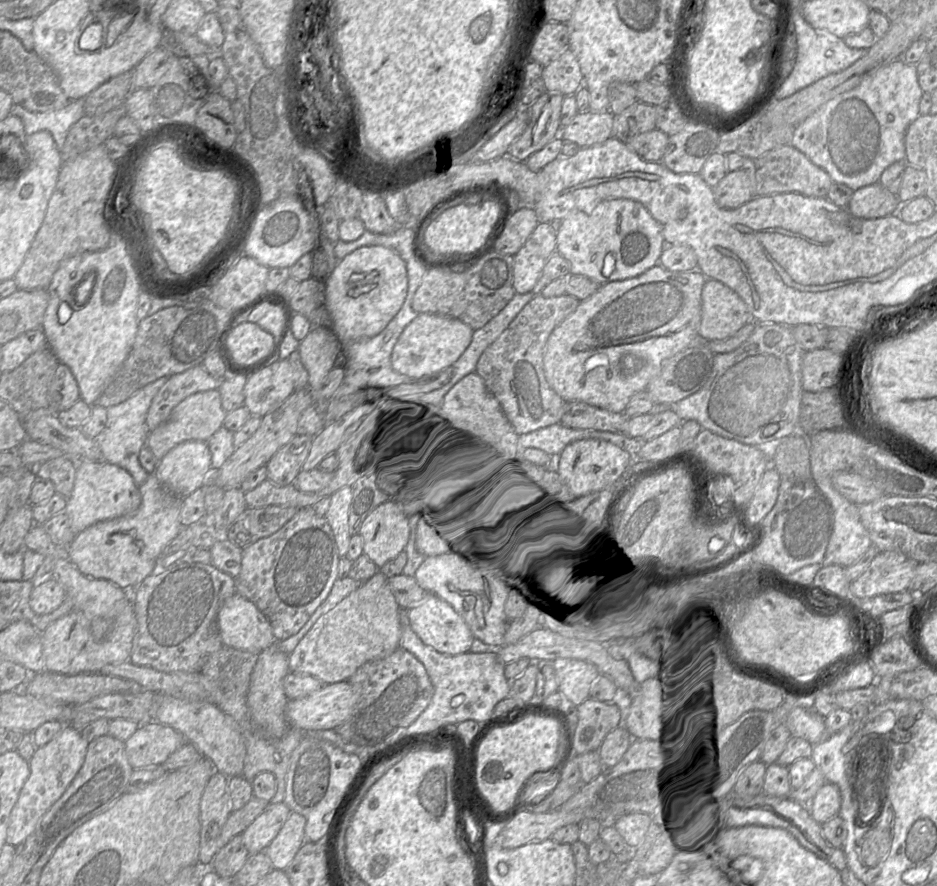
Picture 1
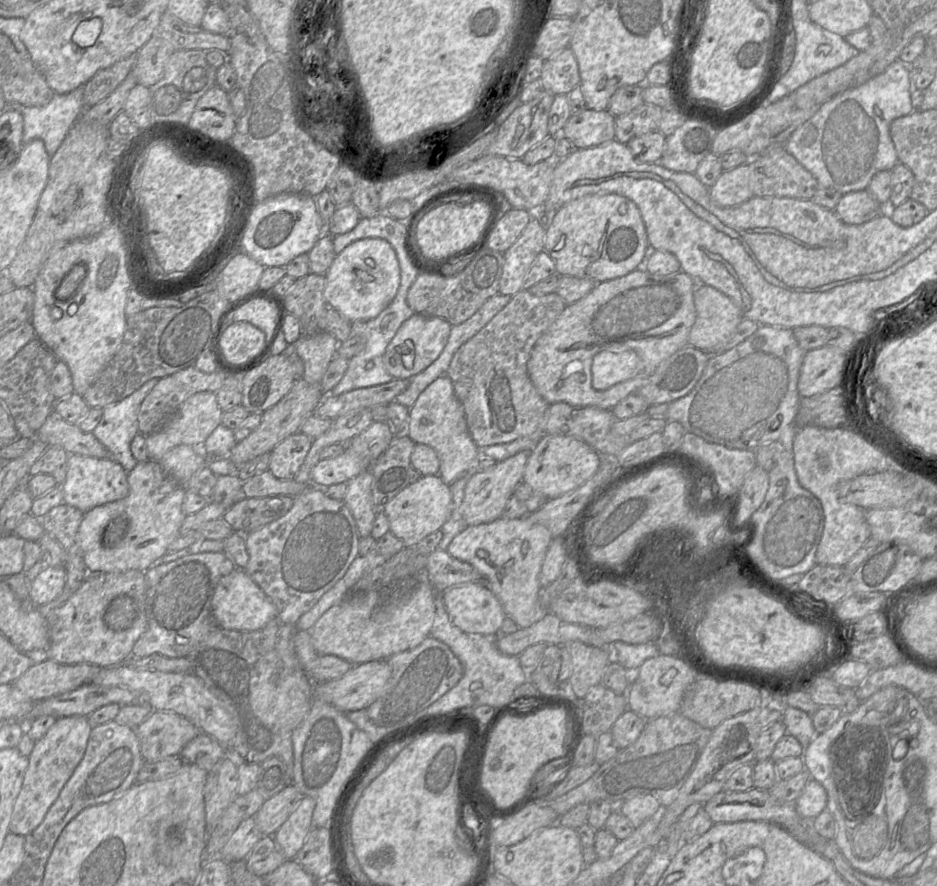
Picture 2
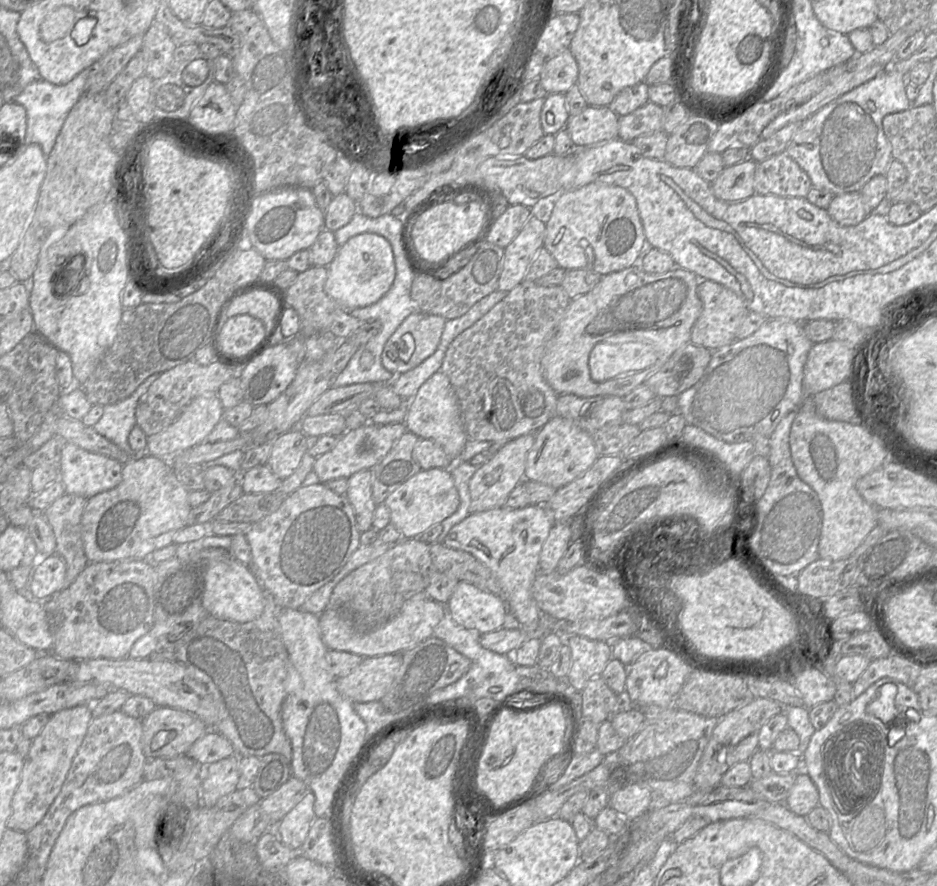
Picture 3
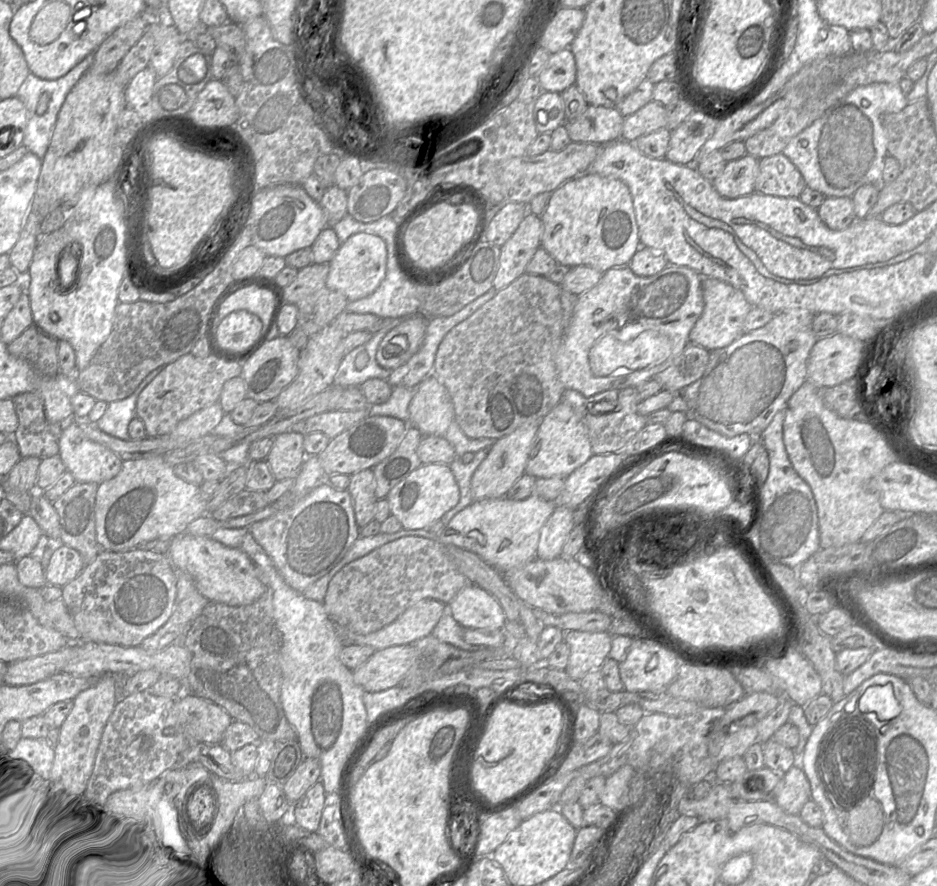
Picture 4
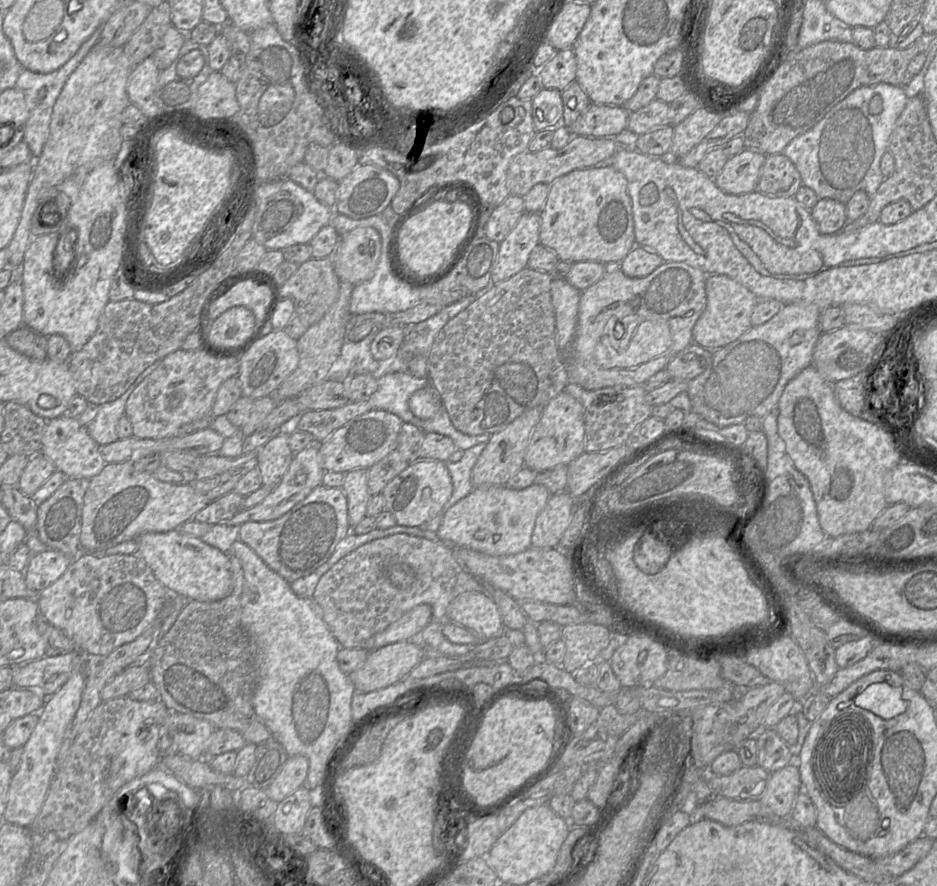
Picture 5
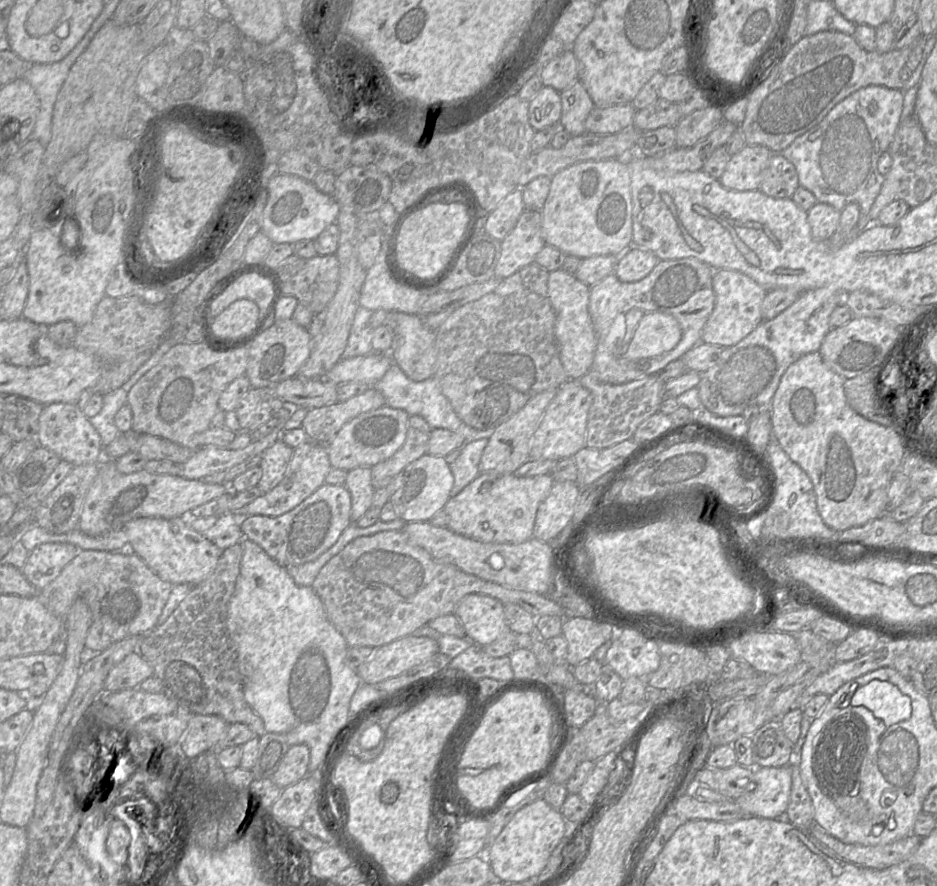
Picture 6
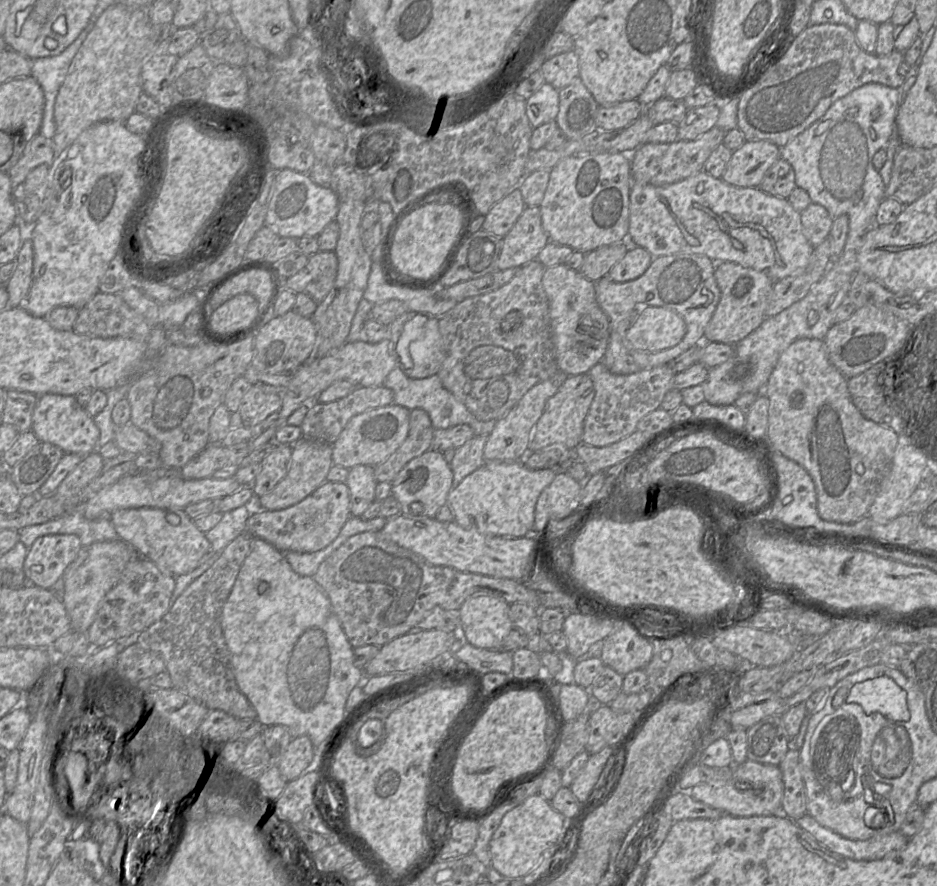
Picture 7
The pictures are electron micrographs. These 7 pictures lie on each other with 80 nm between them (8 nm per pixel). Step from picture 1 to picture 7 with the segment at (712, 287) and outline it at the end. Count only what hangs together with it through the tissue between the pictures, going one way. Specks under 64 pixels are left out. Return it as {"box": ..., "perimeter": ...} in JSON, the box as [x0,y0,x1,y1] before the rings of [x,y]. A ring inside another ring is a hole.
{"box":[704,262,774,345],"perimeter":[[[718,262],[715,279],[720,290],[720,300],[706,326],[704,339],[736,345],[757,329],[766,318],[765,312],[772,294],[774,281],[765,273],[734,262]]]}

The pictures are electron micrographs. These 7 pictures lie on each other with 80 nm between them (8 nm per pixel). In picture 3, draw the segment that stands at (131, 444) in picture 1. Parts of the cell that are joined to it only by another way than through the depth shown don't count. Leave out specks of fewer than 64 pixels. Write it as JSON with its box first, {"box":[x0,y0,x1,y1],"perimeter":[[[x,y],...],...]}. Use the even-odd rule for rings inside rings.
{"box":[93,373,160,456],"perimeter":[[[155,373],[146,378],[126,399],[104,406],[104,413],[93,428],[121,449],[133,456],[129,445],[129,433],[136,425],[135,411],[140,397],[147,392],[150,385],[160,376]]]}

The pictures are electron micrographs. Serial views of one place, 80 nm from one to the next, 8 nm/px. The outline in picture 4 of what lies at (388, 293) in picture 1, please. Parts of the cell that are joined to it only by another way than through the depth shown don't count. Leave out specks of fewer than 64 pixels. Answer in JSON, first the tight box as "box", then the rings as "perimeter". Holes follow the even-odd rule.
{"box":[326,232,387,301],"perimeter":[[[360,232],[350,236],[342,243],[329,263],[326,279],[329,289],[341,292],[348,301],[355,301],[371,295],[384,280],[387,267],[387,247],[377,235]]]}

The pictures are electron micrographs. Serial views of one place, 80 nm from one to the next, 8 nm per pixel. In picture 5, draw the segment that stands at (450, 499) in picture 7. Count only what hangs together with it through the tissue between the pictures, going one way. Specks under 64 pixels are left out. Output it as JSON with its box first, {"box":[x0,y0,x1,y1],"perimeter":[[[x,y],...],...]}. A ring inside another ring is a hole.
{"box":[436,482,550,556],"perimeter":[[[535,482],[521,490],[511,489],[507,485],[474,487],[466,497],[456,502],[443,514],[436,535],[444,544],[458,545],[490,556],[508,556],[523,552],[531,546],[535,520],[550,496],[545,486]]]}

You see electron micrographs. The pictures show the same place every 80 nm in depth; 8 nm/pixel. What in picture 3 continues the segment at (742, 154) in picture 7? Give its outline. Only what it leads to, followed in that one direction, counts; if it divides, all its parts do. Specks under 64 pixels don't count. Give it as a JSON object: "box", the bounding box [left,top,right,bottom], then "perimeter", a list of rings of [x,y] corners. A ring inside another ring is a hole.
{"box":[711,158,756,202],"perimeter":[[[748,158],[725,167],[711,183],[714,195],[726,202],[738,202],[752,196],[756,162]]]}

